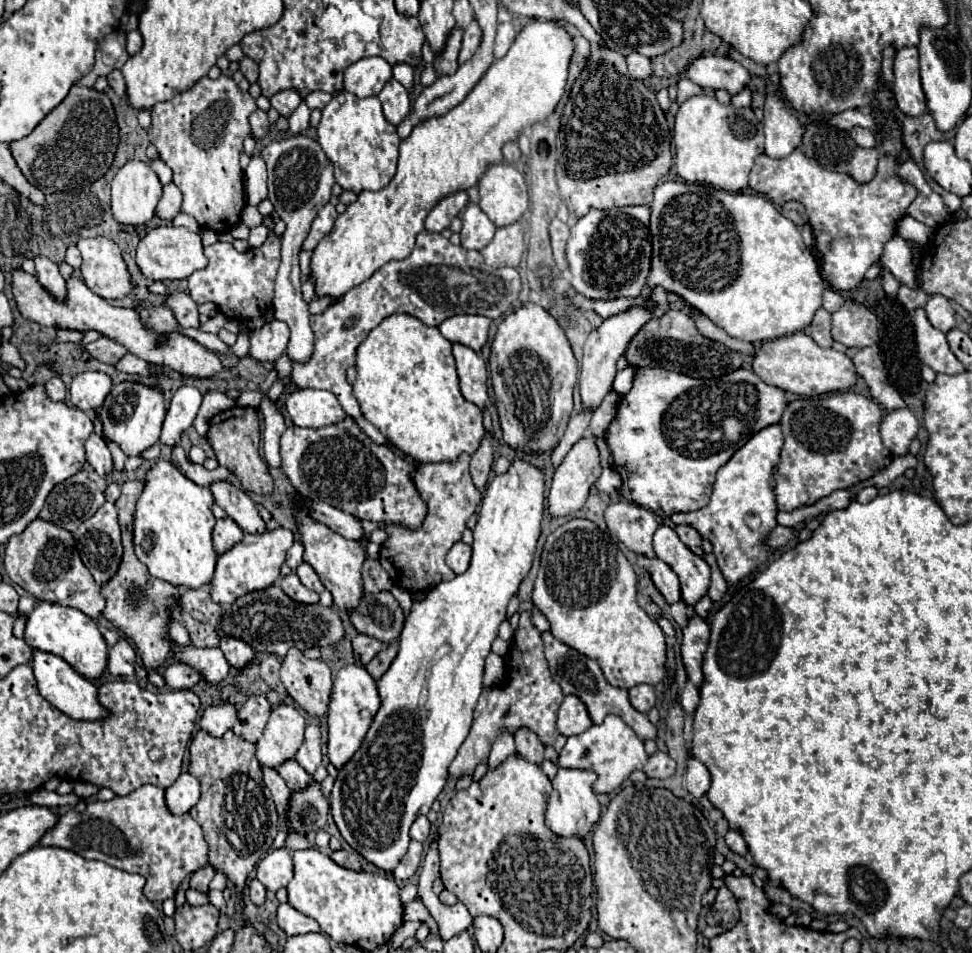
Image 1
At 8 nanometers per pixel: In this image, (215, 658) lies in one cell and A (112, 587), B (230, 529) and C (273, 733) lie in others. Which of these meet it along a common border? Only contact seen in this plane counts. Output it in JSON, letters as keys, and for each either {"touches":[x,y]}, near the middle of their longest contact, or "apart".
{"A":{"touches":[171,650]},"B":"apart","C":"apart"}

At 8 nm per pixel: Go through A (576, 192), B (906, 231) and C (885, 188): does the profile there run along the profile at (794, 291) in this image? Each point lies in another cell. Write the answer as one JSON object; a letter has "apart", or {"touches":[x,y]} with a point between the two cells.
{"A":{"touches":[653,191]},"B":"apart","C":{"touches":[766,197]}}

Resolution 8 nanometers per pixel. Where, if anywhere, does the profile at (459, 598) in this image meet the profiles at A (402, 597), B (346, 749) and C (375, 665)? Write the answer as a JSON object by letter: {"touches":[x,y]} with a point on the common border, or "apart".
{"A":{"touches":[410,607]},"B":{"touches":[369,725]},"C":{"touches":[391,663]}}

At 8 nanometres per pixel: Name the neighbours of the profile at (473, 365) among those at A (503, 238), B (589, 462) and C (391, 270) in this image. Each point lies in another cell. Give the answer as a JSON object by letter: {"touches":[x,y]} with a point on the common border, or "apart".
{"A":"apart","B":"apart","C":"apart"}

